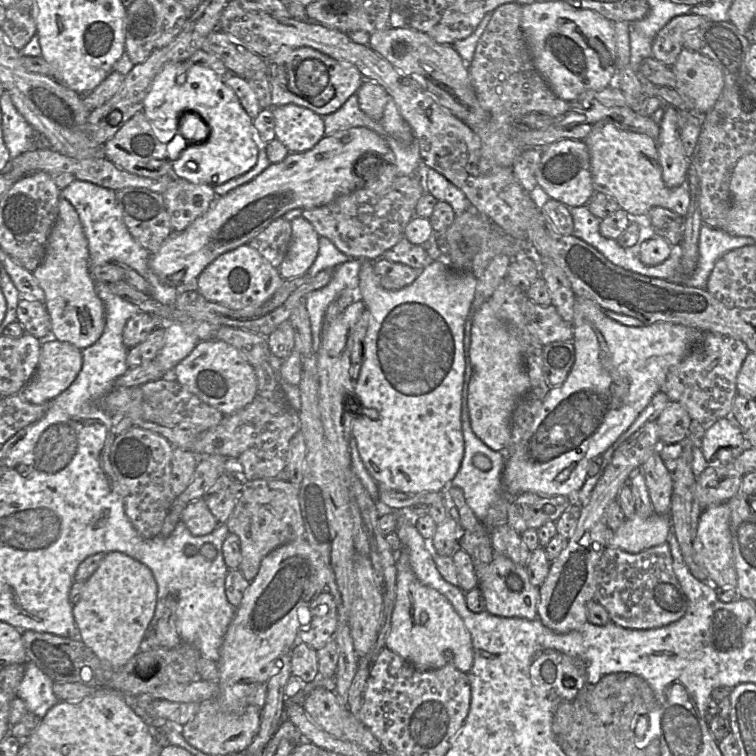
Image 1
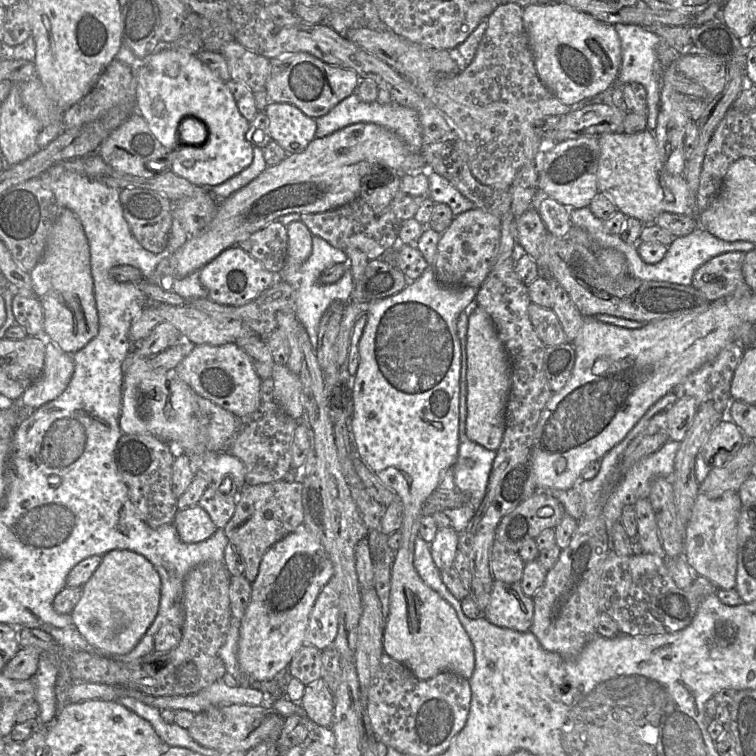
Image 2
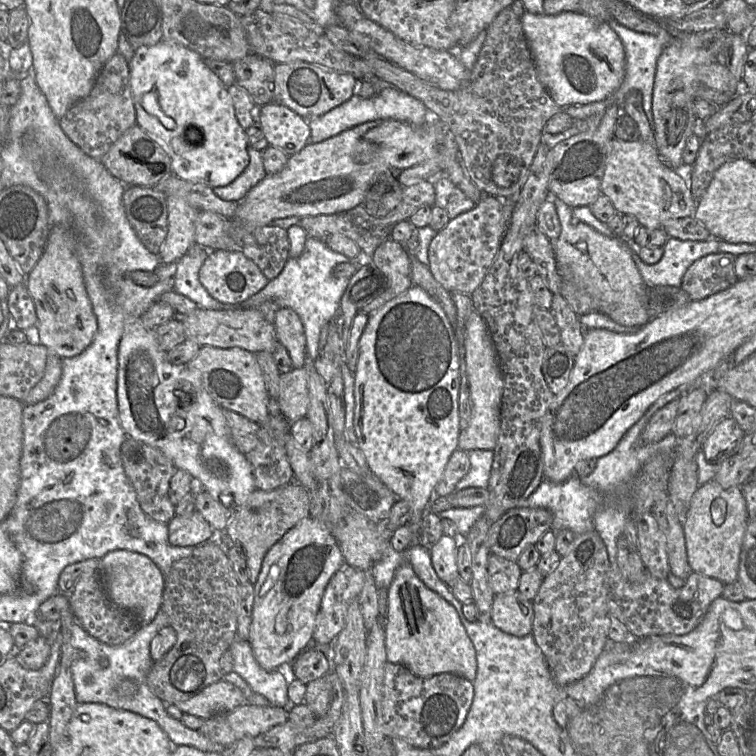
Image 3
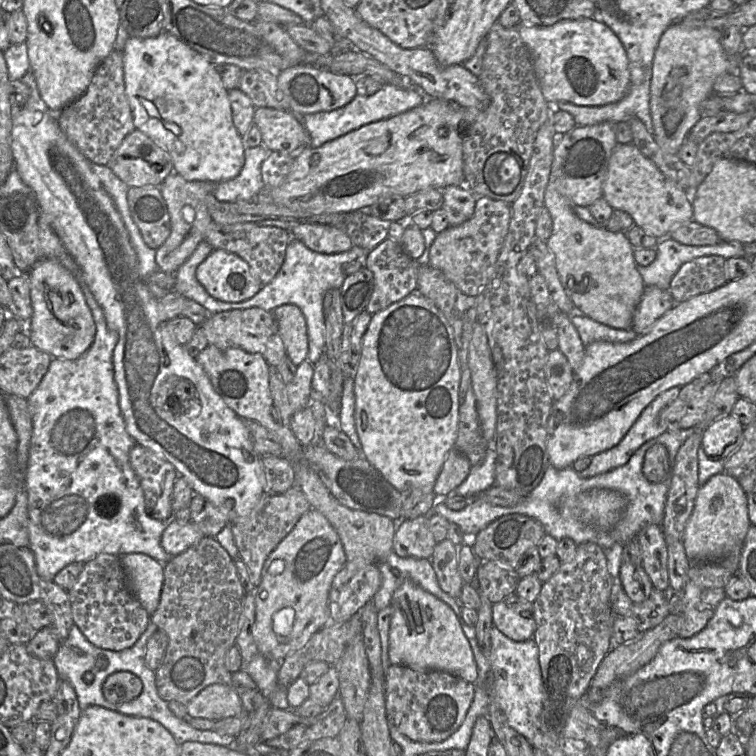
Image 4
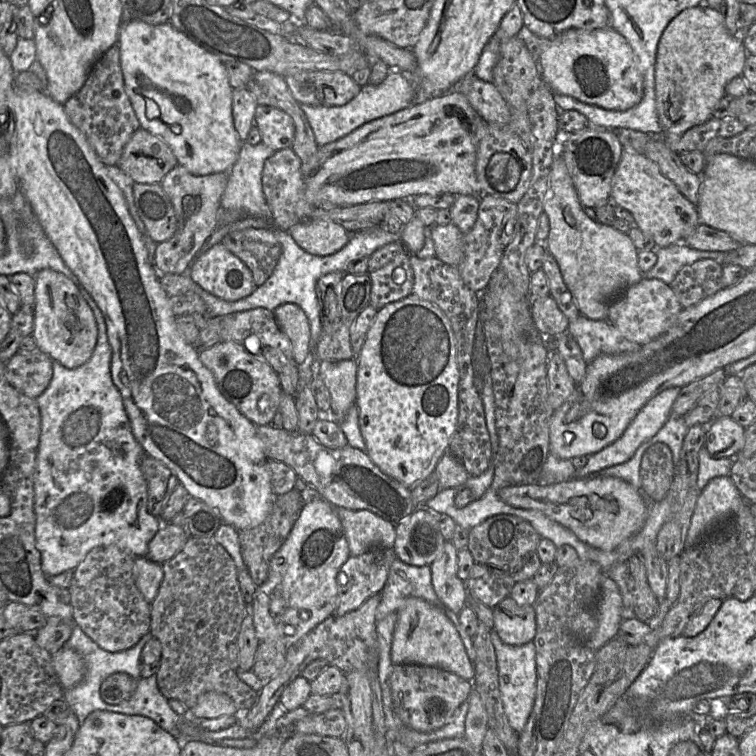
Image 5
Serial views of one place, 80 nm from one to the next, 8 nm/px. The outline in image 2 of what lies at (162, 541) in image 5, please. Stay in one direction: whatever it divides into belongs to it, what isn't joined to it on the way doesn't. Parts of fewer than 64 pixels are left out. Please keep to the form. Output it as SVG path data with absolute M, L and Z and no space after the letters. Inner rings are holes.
M198 504L176 513L173 524L185 543L197 543L210 538L217 530L209 514Z

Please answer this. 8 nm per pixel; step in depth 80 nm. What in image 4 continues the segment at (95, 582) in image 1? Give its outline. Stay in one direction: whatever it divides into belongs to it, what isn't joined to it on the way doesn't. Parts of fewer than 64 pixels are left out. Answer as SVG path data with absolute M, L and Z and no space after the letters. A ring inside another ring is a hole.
M143 554L121 556L129 587L149 615L157 609L164 581L164 564Z

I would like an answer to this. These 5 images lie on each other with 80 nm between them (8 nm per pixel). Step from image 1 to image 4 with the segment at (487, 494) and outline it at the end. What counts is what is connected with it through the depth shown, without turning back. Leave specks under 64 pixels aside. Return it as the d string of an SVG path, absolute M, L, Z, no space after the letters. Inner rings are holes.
M489 444L482 463L471 466L467 478L455 489L455 493L467 499L473 499L493 486L495 484L496 459L497 453Z

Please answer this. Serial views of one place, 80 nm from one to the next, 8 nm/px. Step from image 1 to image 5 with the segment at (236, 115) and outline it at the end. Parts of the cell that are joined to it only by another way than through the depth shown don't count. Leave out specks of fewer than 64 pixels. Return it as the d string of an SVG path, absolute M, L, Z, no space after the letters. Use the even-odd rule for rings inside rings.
M141 21L123 24L118 42L125 92L140 128L163 140L172 150L177 164L196 176L229 172L235 164L242 142L232 116L232 87L224 63L178 31L170 22L150 25Z

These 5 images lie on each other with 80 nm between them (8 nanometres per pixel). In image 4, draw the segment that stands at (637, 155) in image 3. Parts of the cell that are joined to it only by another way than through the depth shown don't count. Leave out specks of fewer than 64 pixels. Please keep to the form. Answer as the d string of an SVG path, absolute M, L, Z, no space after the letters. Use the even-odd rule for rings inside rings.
M618 143L613 149L603 184L603 197L614 210L631 215L635 225L659 240L673 228L693 219L692 197L668 179L633 144Z

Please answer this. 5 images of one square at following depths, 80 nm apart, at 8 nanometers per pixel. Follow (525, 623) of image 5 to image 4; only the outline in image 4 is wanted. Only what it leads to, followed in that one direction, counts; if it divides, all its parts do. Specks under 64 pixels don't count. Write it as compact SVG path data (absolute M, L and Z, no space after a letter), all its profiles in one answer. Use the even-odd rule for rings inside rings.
M513 593L492 607L493 624L513 641L532 639L536 630L533 602Z

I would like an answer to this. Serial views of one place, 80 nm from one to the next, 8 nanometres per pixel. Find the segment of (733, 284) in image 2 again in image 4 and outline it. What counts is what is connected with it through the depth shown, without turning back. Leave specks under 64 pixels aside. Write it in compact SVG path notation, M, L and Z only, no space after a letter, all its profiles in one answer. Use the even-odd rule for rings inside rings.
M710 255L683 264L671 280L669 292L675 303L709 293L728 280L725 274L726 259Z

